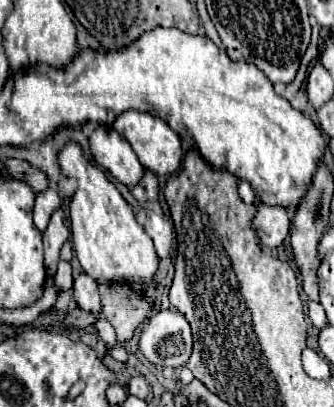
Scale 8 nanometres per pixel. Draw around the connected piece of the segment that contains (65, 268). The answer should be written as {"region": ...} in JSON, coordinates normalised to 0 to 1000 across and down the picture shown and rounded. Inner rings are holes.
{"region":[[[177,639],[171,673],[159,683],[147,683],[141,698],[165,698],[177,713],[219,708],[219,663],[213,663],[213,649],[195,644],[195,639]]]}

